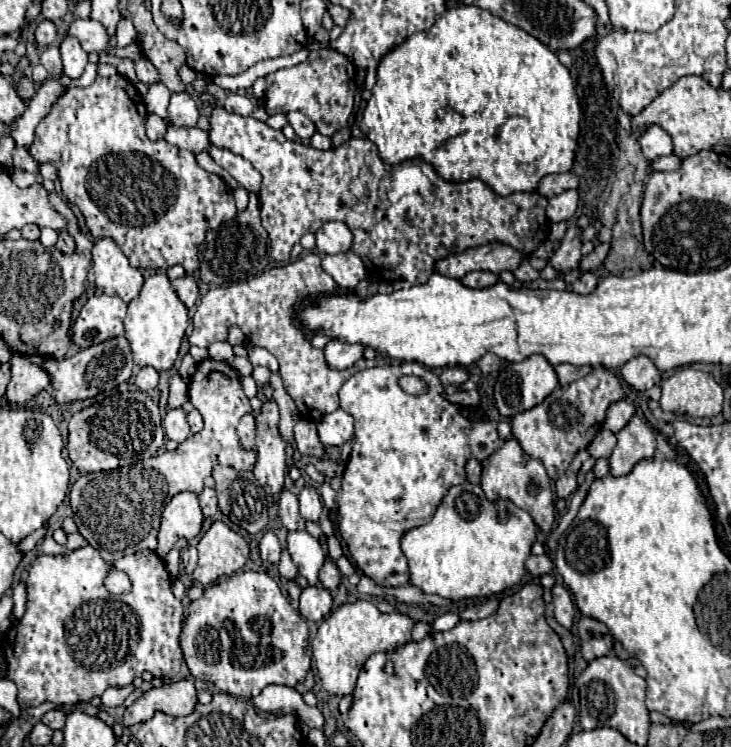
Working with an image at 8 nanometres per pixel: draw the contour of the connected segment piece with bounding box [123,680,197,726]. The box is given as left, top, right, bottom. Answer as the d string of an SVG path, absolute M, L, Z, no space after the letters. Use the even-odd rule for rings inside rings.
M181 680L181 682L171 682L161 688L153 688L149 692L143 692L133 706L129 706L123 714L123 724L133 726L139 722L147 722L153 718L157 710L171 714L171 716L189 716L197 704L197 692L193 682Z

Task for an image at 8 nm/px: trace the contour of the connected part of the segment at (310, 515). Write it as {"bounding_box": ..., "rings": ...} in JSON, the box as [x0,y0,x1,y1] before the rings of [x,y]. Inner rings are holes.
{"bounding_box":[299,486,323,522],"rings":[[[305,486],[303,492],[299,494],[299,508],[301,508],[301,516],[303,516],[305,520],[317,522],[321,510],[323,510],[319,490],[313,488],[313,486]]]}

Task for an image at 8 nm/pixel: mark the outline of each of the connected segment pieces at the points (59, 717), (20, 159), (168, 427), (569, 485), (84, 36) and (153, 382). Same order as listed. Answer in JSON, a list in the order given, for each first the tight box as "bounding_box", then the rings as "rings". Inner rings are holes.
[{"bounding_box":[43,710,65,730],"rings":[[[51,710],[43,716],[43,724],[47,724],[53,730],[63,730],[65,726],[65,712],[63,710]]]},{"bounding_box":[13,146,39,174],"rings":[[[17,146],[15,152],[13,152],[13,164],[15,164],[15,168],[21,168],[21,170],[27,170],[27,172],[33,172],[33,174],[39,174],[39,164],[21,146]]]},{"bounding_box":[163,408,191,442],"rings":[[[171,408],[171,410],[167,410],[167,414],[163,418],[163,428],[165,428],[167,438],[175,440],[175,442],[187,440],[189,432],[191,432],[183,408]]]},{"bounding_box":[555,470,577,498],"rings":[[[567,470],[567,474],[555,482],[555,490],[559,498],[569,498],[577,490],[577,472]]]},{"bounding_box":[67,20,109,52],"rings":[[[71,20],[67,34],[75,36],[85,52],[103,52],[109,46],[107,30],[93,20]]]},{"bounding_box":[135,366,159,392],"rings":[[[151,366],[141,368],[141,370],[137,372],[137,376],[135,376],[135,384],[139,386],[141,392],[153,390],[153,388],[157,386],[157,380],[159,380],[159,374],[157,374],[157,370],[153,370]]]}]

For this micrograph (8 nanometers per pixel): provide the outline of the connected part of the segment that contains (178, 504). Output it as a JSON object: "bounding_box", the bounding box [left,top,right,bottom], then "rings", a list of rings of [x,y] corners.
{"bounding_box":[157,492,203,558],"rings":[[[181,492],[171,498],[161,514],[161,526],[157,534],[159,556],[165,558],[177,540],[191,540],[199,534],[203,524],[203,514],[199,508],[199,498],[193,492]]]}

